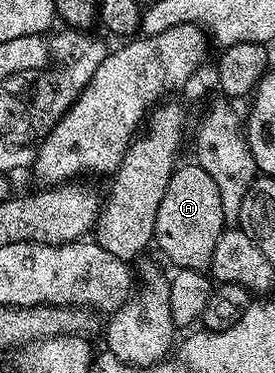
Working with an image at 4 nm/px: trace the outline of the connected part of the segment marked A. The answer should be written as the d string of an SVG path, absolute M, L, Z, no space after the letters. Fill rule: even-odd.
M178 164L171 183L167 183L163 203L159 203L159 215L155 215L155 245L165 252L173 267L205 271L211 263L211 255L215 255L215 243L219 243L219 235L226 228L222 200L214 180L199 164Z

